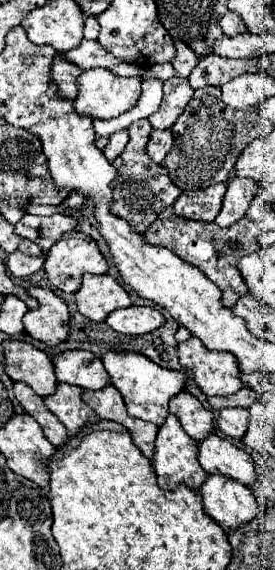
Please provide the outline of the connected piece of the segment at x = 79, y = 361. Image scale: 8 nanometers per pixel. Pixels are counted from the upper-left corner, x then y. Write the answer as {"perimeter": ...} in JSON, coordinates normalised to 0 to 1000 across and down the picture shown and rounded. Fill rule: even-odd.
{"perimeter":[[[320,614],[225,618],[189,628],[204,663],[233,674],[269,674],[305,684],[371,684],[400,674],[400,660],[378,649],[364,628]]]}

